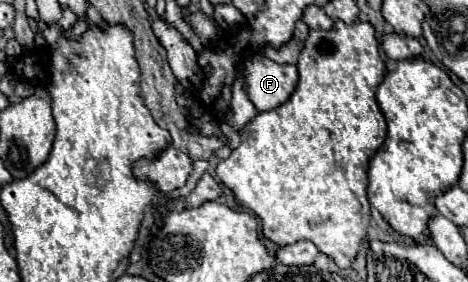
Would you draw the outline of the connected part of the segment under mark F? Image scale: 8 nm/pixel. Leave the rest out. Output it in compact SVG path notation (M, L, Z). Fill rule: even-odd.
M262 54L248 56L242 62L242 74L246 94L260 112L284 104L298 84L296 66L276 64Z

